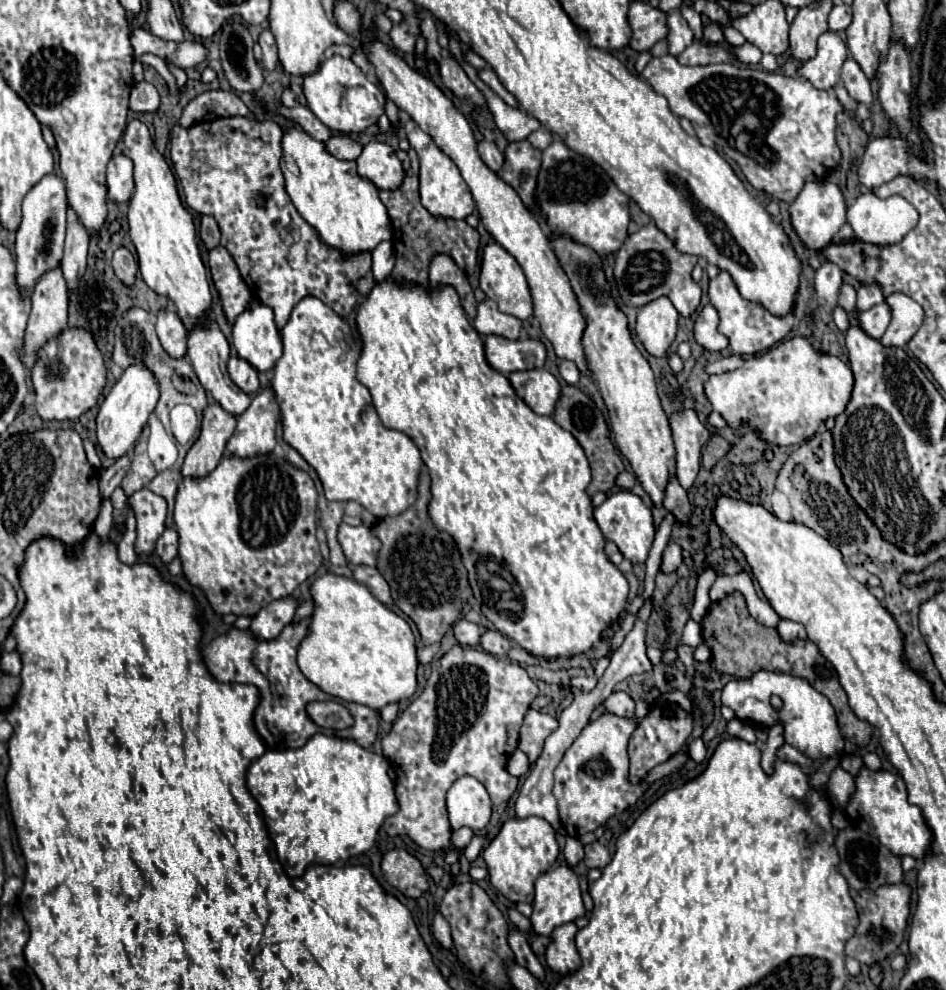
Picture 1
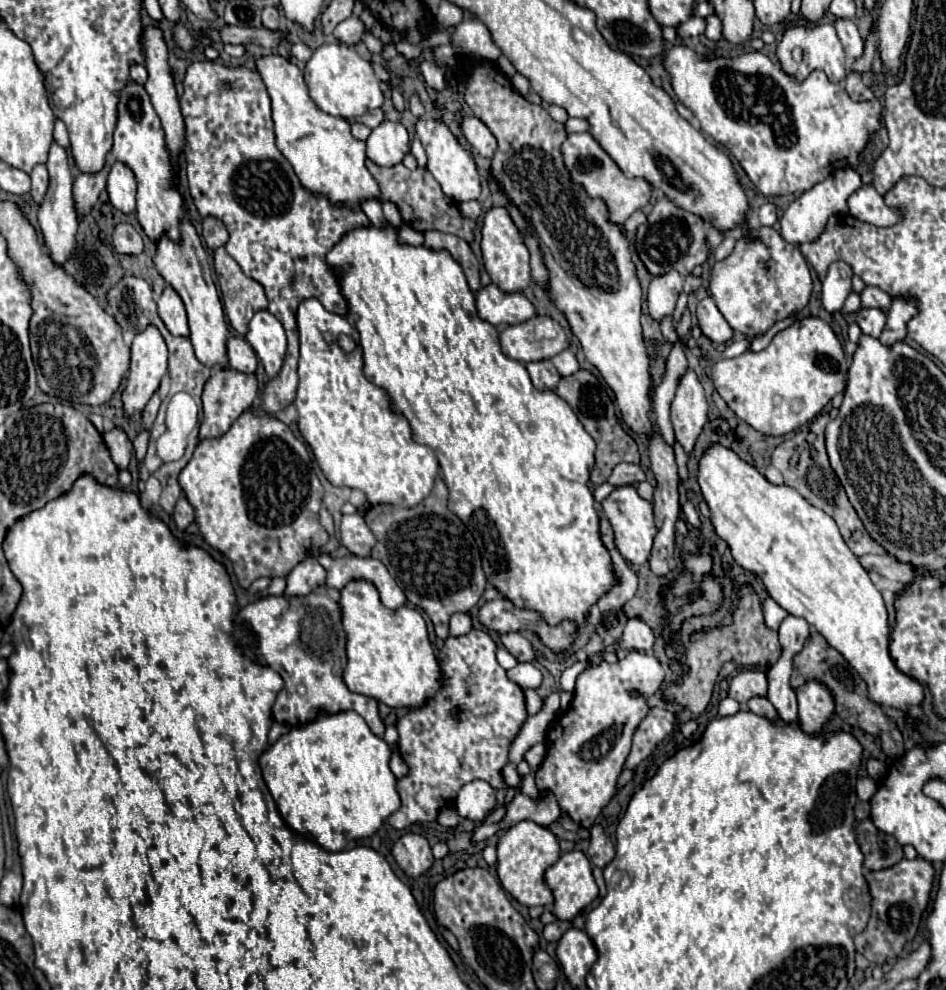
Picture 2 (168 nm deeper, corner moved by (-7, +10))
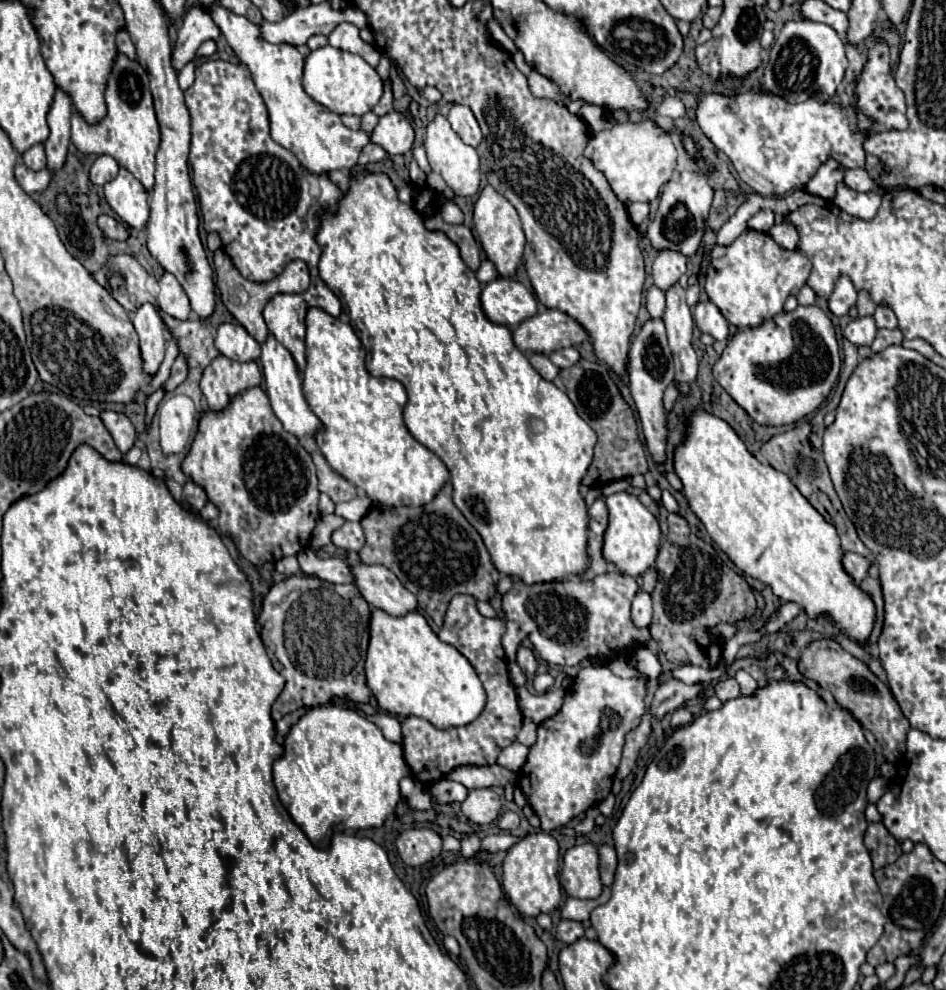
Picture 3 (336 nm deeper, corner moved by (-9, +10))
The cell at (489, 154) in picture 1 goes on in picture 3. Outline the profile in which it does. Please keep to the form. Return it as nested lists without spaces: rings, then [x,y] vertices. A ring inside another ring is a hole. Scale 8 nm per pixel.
[[[454,104],[450,114],[448,114],[448,120],[452,124],[452,130],[472,148],[478,148],[480,142],[484,140],[482,136],[482,130],[472,114],[472,110],[468,106],[462,106],[462,104]]]

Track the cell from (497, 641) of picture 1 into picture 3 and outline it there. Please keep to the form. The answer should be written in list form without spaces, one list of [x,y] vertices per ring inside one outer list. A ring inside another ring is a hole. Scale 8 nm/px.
[[[520,646],[520,648],[518,648],[518,652],[516,652],[516,662],[518,662],[518,666],[520,666],[520,668],[526,672],[526,676],[532,676],[532,674],[536,672],[538,662],[536,662],[534,652],[532,652],[530,648]]]

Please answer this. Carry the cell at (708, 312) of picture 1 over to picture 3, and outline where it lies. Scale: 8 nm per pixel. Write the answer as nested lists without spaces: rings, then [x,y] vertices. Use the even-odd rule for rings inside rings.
[[[710,300],[696,304],[694,322],[700,328],[700,332],[708,332],[710,336],[714,336],[714,340],[728,340],[728,334],[730,334],[728,320]]]

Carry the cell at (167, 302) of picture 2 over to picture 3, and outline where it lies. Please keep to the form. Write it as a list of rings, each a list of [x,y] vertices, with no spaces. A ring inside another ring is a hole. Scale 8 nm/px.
[[[168,272],[160,278],[160,294],[156,300],[160,310],[176,320],[188,320],[192,314],[186,292],[178,284],[178,280]]]

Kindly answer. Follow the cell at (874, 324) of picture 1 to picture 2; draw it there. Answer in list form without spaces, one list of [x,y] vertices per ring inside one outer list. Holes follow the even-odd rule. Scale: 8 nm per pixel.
[[[862,308],[858,314],[856,314],[856,324],[860,326],[862,334],[866,336],[872,336],[872,338],[878,338],[884,330],[884,324],[886,324],[886,314],[878,308]]]

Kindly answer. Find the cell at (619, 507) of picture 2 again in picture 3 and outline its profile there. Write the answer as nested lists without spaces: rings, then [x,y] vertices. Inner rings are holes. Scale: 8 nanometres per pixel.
[[[618,492],[606,498],[606,506],[610,512],[610,522],[604,534],[604,548],[602,554],[608,562],[616,564],[630,576],[642,576],[658,556],[658,542],[660,542],[660,526],[658,518],[638,500],[638,496],[630,492]]]

